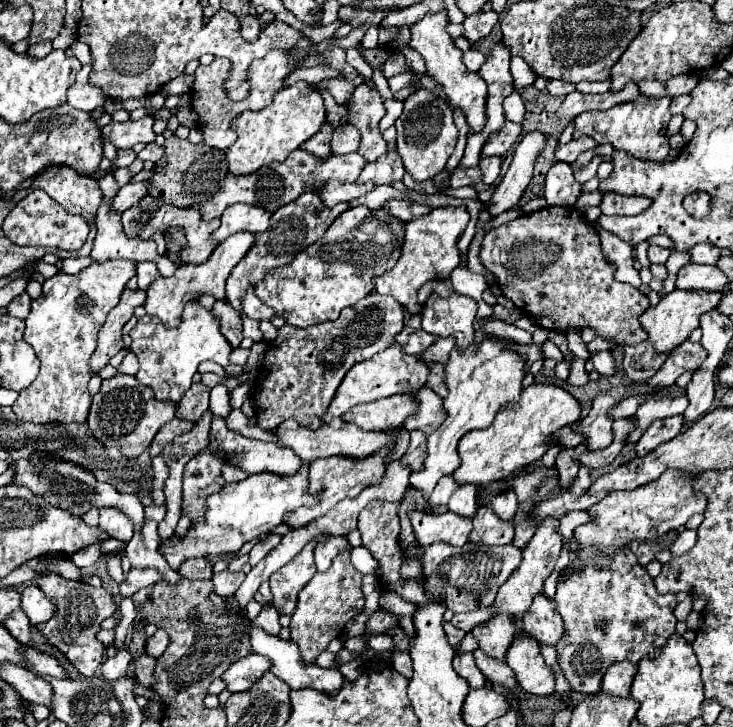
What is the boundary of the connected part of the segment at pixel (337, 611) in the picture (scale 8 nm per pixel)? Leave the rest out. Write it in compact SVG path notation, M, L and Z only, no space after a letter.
M350 550L342 552L334 558L330 570L324 574L316 574L298 594L296 612L292 614L290 630L292 640L300 646L304 662L312 664L316 656L326 650L330 640L334 640L346 626L348 620L352 620L356 614L364 610L364 596L360 590L362 574L352 566L350 562Z

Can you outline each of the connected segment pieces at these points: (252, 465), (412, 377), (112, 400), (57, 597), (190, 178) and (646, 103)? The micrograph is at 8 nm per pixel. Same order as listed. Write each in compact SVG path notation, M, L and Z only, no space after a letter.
M224 418L212 420L210 436L226 452L226 456L234 456L234 464L246 474L274 472L278 476L288 476L294 474L302 464L302 460L290 448L246 438L240 432L230 432Z
M394 344L388 350L374 354L372 360L366 360L362 364L354 364L354 368L350 368L350 372L346 372L342 384L336 390L336 396L330 404L328 414L342 416L358 404L368 404L368 402L388 398L394 394L416 392L418 388L426 386L428 374L430 374L428 364L422 360L422 356L410 356L404 352L404 348L400 344Z
M116 374L114 378L102 380L100 392L92 398L92 408L88 414L88 426L106 444L106 448L118 448L126 458L140 456L158 434L162 424L170 422L176 414L176 406L170 402L156 400L148 386L136 382L134 376Z
M50 570L36 574L34 580L38 582L38 588L46 596L50 596L50 600L54 600L56 608L60 610L48 622L38 624L36 628L48 638L50 644L54 644L58 650L62 650L68 656L68 660L76 666L80 674L94 676L104 658L104 644L98 642L94 636L100 630L100 622L112 616L118 608L112 600L112 594L104 588L96 588L78 580L66 580L64 576Z
M172 136L166 140L166 154L160 162L156 162L154 174L146 182L150 184L152 196L164 198L174 206L188 208L210 200L210 196L214 196L218 188L222 188L222 180L226 180L228 174L226 154L222 150L210 148L206 144L192 144L188 140Z
M640 96L634 102L618 104L604 112L582 112L574 118L574 138L580 136L592 136L598 144L612 144L616 150L624 150L636 158L644 160L666 160L671 150L664 130L668 126L668 120L672 118L668 112L672 98L648 98Z

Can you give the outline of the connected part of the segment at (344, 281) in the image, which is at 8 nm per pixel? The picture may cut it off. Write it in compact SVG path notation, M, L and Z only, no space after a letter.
M366 206L350 208L334 220L318 242L300 252L288 266L272 270L254 292L292 326L306 328L324 320L336 320L342 308L354 306L374 290L374 276L384 274L398 262L402 238L402 222L386 210L368 210Z

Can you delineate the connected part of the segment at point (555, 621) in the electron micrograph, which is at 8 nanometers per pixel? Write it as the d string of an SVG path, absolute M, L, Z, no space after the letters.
M544 594L536 596L530 610L522 618L522 628L540 644L556 646L556 642L562 638L564 626L554 600L548 600Z

